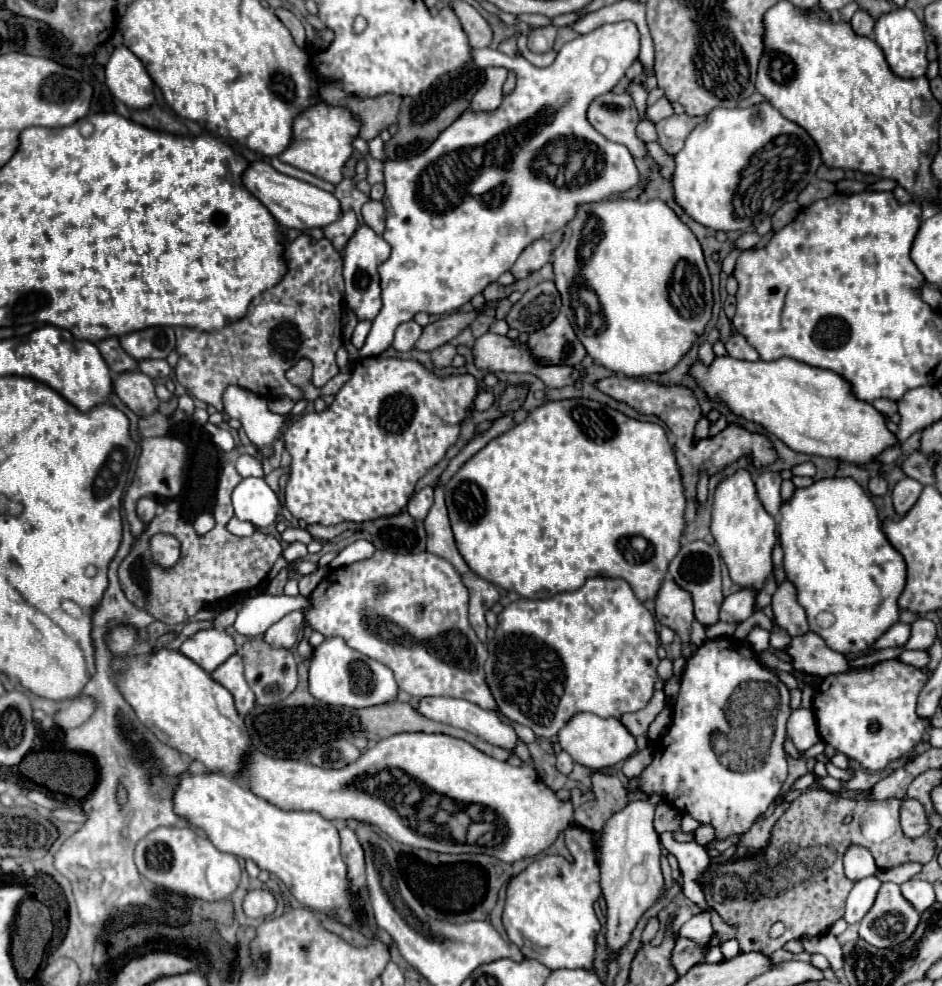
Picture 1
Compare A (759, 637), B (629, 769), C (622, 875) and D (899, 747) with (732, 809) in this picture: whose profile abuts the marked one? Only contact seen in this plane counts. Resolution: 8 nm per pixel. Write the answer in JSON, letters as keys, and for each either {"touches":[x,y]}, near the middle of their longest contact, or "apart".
{"A":{"touches":[750,647]},"B":{"touches":[649,763]},"C":{"touches":[658,794]},"D":"apart"}

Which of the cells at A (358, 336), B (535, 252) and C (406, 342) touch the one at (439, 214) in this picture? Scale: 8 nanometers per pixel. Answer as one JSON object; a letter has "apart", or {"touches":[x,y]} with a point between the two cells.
{"A":{"touches":[366,336]},"B":{"touches":[527,246]},"C":{"touches":[396,328]}}

